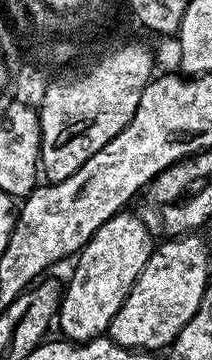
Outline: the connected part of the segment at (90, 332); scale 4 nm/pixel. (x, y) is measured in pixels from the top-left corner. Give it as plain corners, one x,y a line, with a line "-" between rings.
130,210
120,211
108,218
108,222
104,222
104,226
100,226
100,230
96,230
96,234
92,234
90,241
77,253
78,265
75,266
70,281
65,281
62,303
58,305
56,317
56,328
62,331
59,333
76,344
87,344
89,340
107,335
112,318
116,318
116,310
124,306
124,298
128,298
132,286
136,286
136,278
140,278
144,266
148,266
148,258
155,247
156,239
150,233
149,226
140,217
133,216

